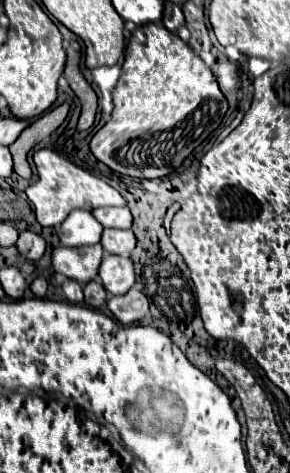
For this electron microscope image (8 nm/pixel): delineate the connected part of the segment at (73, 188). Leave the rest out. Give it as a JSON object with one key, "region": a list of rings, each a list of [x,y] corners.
{"region":[[[39,150],[33,154],[37,172],[39,172],[39,180],[35,184],[31,184],[25,194],[31,200],[33,208],[35,208],[35,216],[37,222],[41,226],[59,226],[71,210],[75,208],[83,208],[83,210],[95,210],[99,206],[125,206],[125,198],[107,182],[103,182],[101,178],[85,172],[83,168],[75,166],[71,160],[59,156],[53,150]]]}

